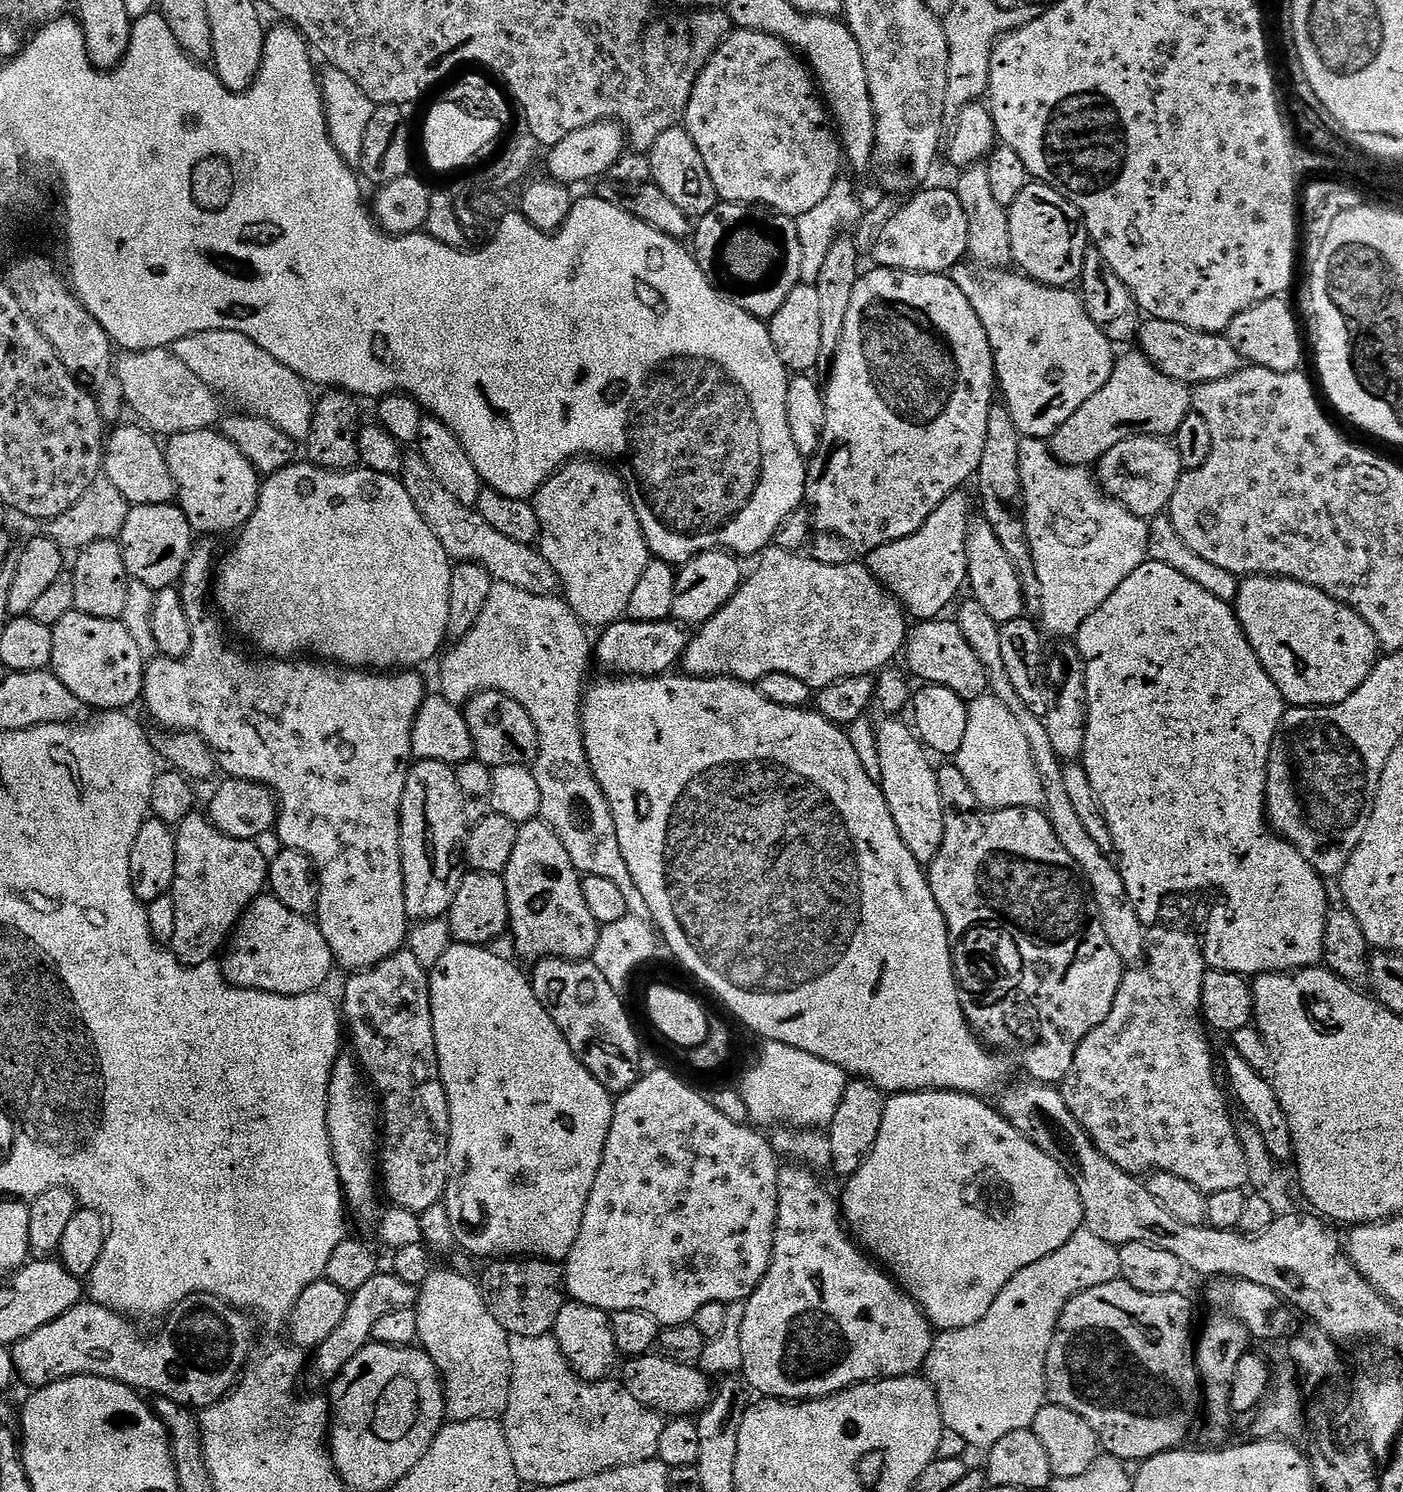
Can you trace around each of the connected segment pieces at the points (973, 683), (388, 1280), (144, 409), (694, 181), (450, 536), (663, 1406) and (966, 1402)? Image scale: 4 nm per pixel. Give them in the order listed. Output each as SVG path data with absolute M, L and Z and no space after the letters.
M937 618L917 623L909 631L906 641L906 656L908 652L907 671L924 680L925 685L937 684L943 688L954 690L965 702L977 700L979 696L989 691L988 671L982 666L982 658L966 642L966 634L957 626L955 619Z
M386 1270L377 1273L360 1290L354 1292L349 1297L346 1315L342 1318L341 1325L313 1351L309 1359L306 1382L308 1380L309 1384L314 1387L311 1389L318 1390L320 1386L331 1385L349 1364L350 1359L360 1353L371 1341L374 1323L378 1322L383 1314L388 1314L390 1310L413 1307L418 1301L419 1293L417 1285L404 1282L402 1278Z
M167 348L117 355L114 380L120 384L123 403L136 411L135 419L161 437L171 438L203 428L215 429L222 419L222 400L218 393L206 386L206 382L202 382L186 362L178 359L175 351Z
M683 126L666 130L666 134L658 137L658 142L654 142L646 155L650 158L652 183L681 208L682 214L699 222L703 216L710 214L710 210L716 208L718 197L714 182L710 182L710 174L706 170L706 161L702 159L698 146L694 146L694 138L690 138Z
M405 451L404 468L398 479L406 494L410 494L410 502L418 506L418 514L422 514L426 526L434 530L434 538L441 543L449 560L455 563L470 561L486 566L493 581L518 586L519 589L525 589L527 593L550 596L559 591L559 580L554 573L554 568L546 561L539 549L503 537L502 534L498 534L498 530L494 530L494 526L486 523L486 518L482 518L482 514L462 506L462 502L458 502L458 498L454 498L454 494L447 492L446 486L442 486L438 478L434 478L430 466L426 466L426 458L422 458L420 451Z
M649 1354L627 1361L622 1382L644 1408L668 1418L692 1418L704 1411L712 1401L713 1381L695 1364L675 1364L665 1356Z
M1082 1226L1072 1235L1070 1242L1066 1242L1066 1246L1054 1250L1054 1254L1046 1254L1046 1258L1034 1262L1034 1266L1018 1270L1018 1274L1014 1274L1014 1278L1010 1278L1010 1282L1002 1286L1002 1294L994 1298L994 1306L986 1310L986 1318L982 1318L982 1322L966 1326L957 1332L939 1333L930 1346L930 1354L926 1354L922 1375L936 1391L944 1427L966 1438L969 1449L992 1448L1002 1434L1000 1424L1007 1422L1008 1411L1011 1408L1026 1407L1028 1392L1036 1392L1039 1388L1041 1391L1042 1373L1050 1354L1050 1342L1054 1342L1064 1305L1094 1286L1119 1279L1119 1247L1090 1234L1090 1230Z

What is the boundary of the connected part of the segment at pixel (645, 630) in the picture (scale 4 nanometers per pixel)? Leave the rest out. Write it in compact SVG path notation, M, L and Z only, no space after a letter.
M621 618L615 624L609 624L607 628L599 633L600 641L597 639L594 644L594 656L604 668L609 668L609 673L619 674L624 678L651 678L653 676L662 676L673 671L672 668L681 663L684 658L684 651L688 648L690 639L689 633L684 633L685 629L679 623L671 619L659 620L658 622L638 622Z

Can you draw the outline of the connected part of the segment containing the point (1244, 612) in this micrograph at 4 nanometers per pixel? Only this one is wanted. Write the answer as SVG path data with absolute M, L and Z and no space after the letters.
M1249 576L1240 580L1240 589L1237 592L1234 607L1238 622L1258 658L1258 662L1262 662L1266 674L1270 674L1274 686L1278 686L1278 690L1284 695L1285 701L1289 705L1297 708L1327 708L1329 704L1341 704L1346 698L1350 698L1350 694L1354 694L1354 690L1358 690L1358 686L1362 686L1362 682L1366 682L1366 678L1374 670L1378 659L1378 645L1374 630L1370 630L1368 623L1353 608L1348 608L1342 602L1330 598L1330 594L1326 594L1314 586L1306 586L1297 580L1286 580L1279 576Z

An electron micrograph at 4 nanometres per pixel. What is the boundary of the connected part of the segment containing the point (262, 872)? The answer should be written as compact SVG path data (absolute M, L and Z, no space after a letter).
M193 810L181 824L175 825L174 831L176 865L170 895L174 902L177 925L170 951L184 967L197 968L203 964L213 963L221 955L236 925L250 905L265 891L270 861L262 858L262 850L258 850L255 840L230 838L230 834L222 834L222 830L218 830L218 826L214 826L207 815L200 813L199 816L199 811L196 810Z

